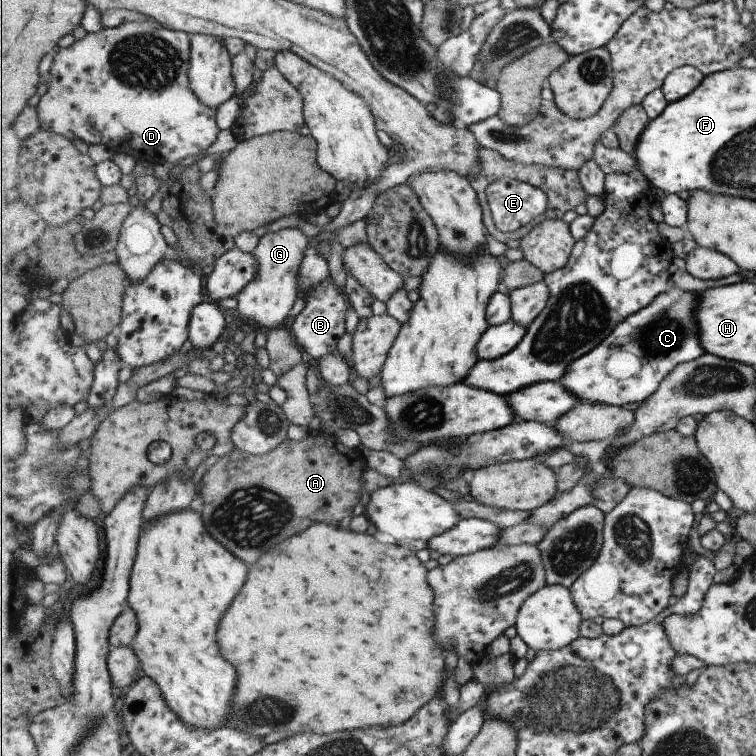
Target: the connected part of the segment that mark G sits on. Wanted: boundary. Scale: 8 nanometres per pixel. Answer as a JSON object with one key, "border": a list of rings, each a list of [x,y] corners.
{"border":[[[285,228],[277,232],[268,232],[263,235],[256,249],[253,251],[259,262],[259,273],[240,293],[236,300],[237,310],[243,319],[255,323],[259,331],[267,329],[267,333],[272,333],[273,329],[286,326],[291,308],[295,306],[297,300],[298,271],[309,238],[297,228]]]}

